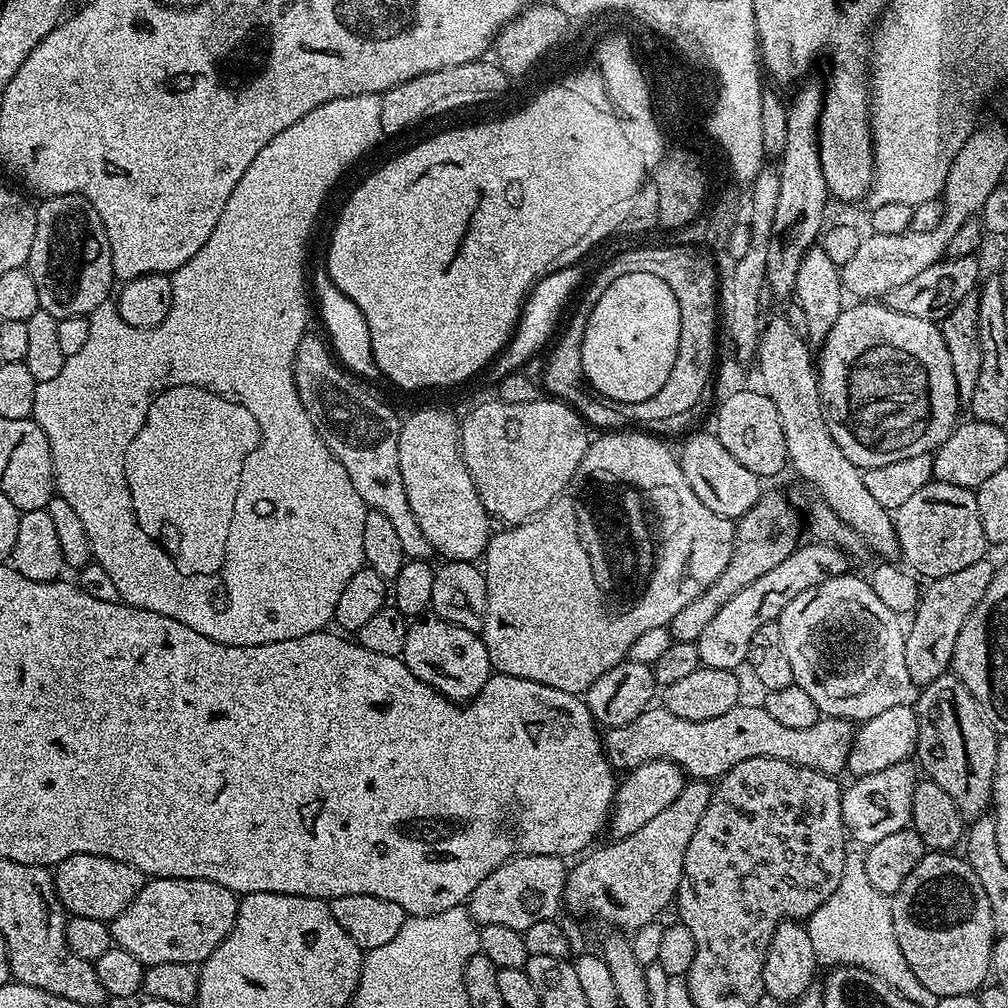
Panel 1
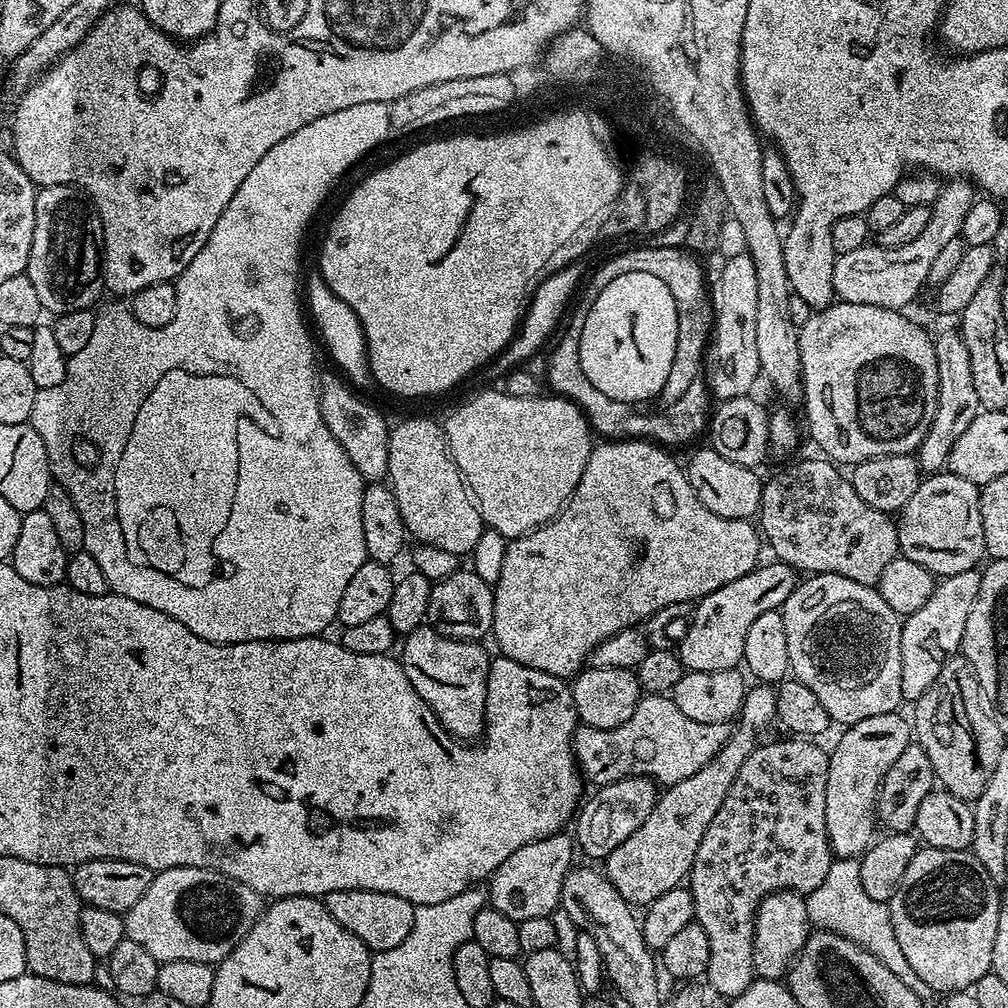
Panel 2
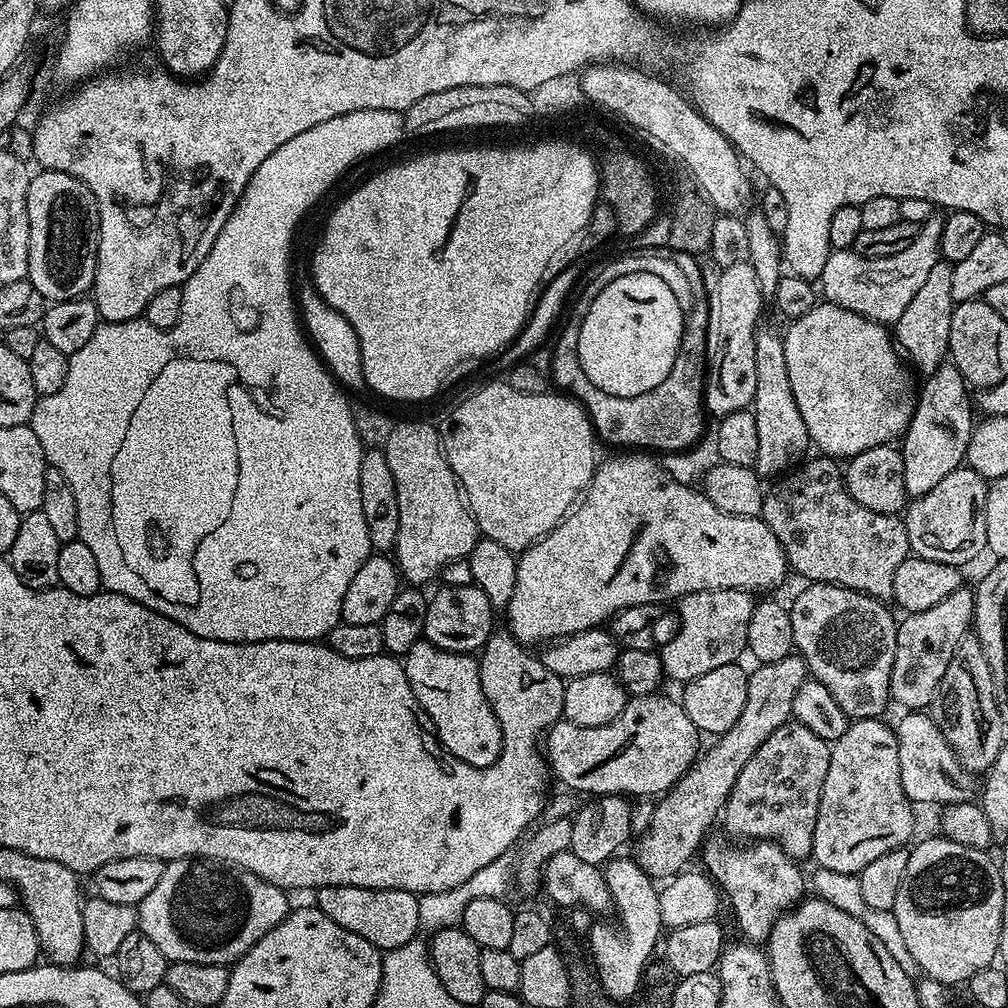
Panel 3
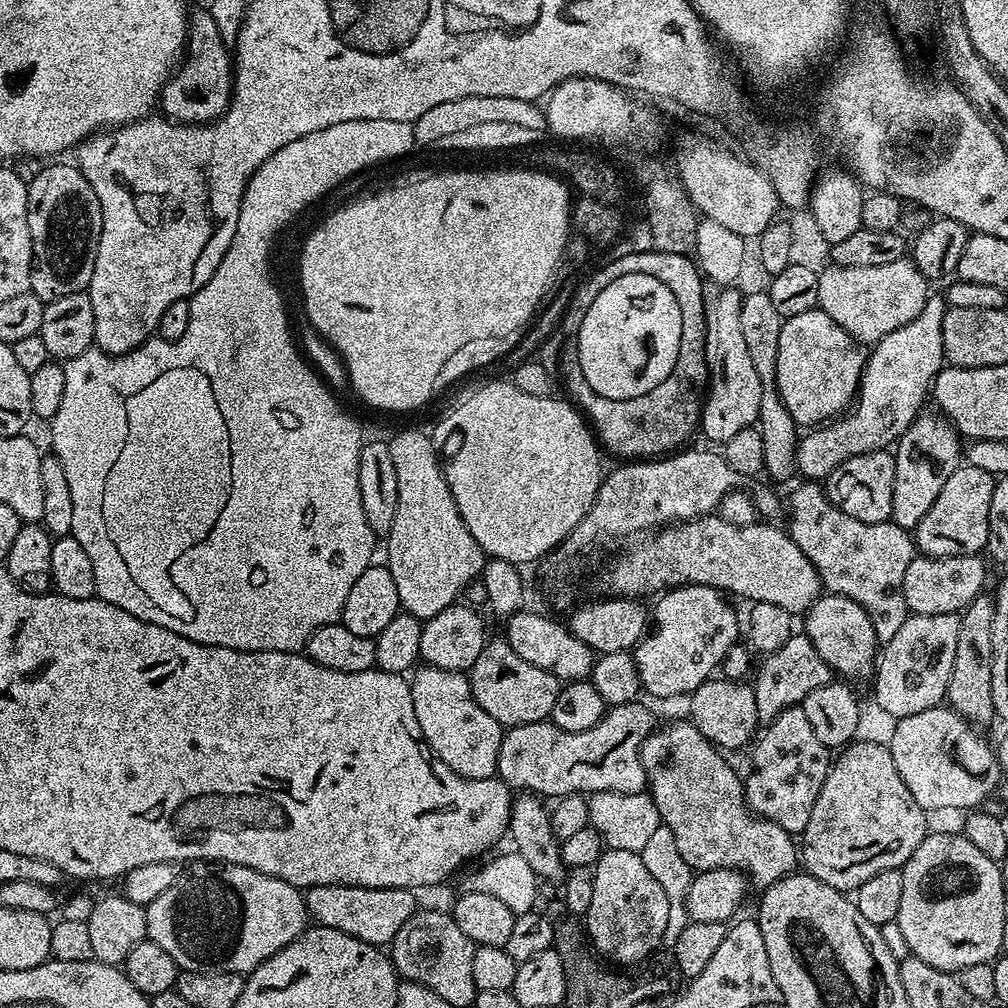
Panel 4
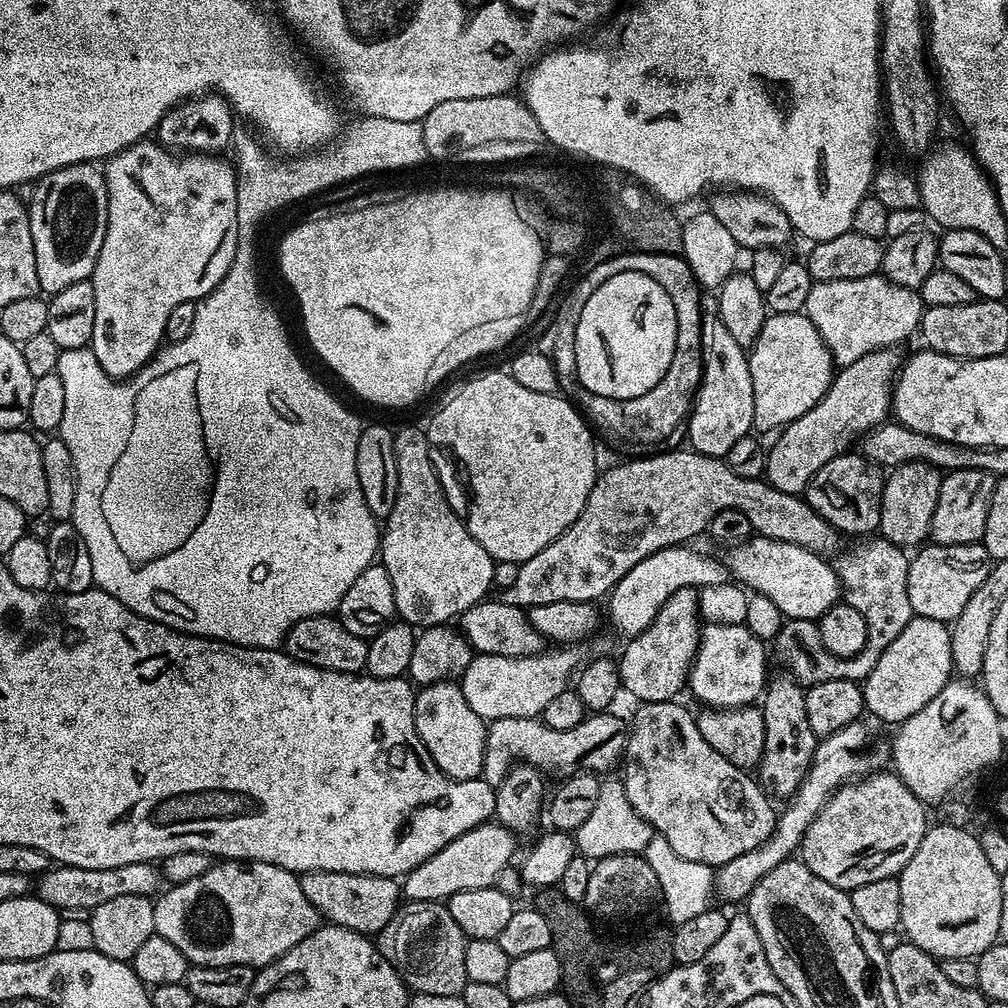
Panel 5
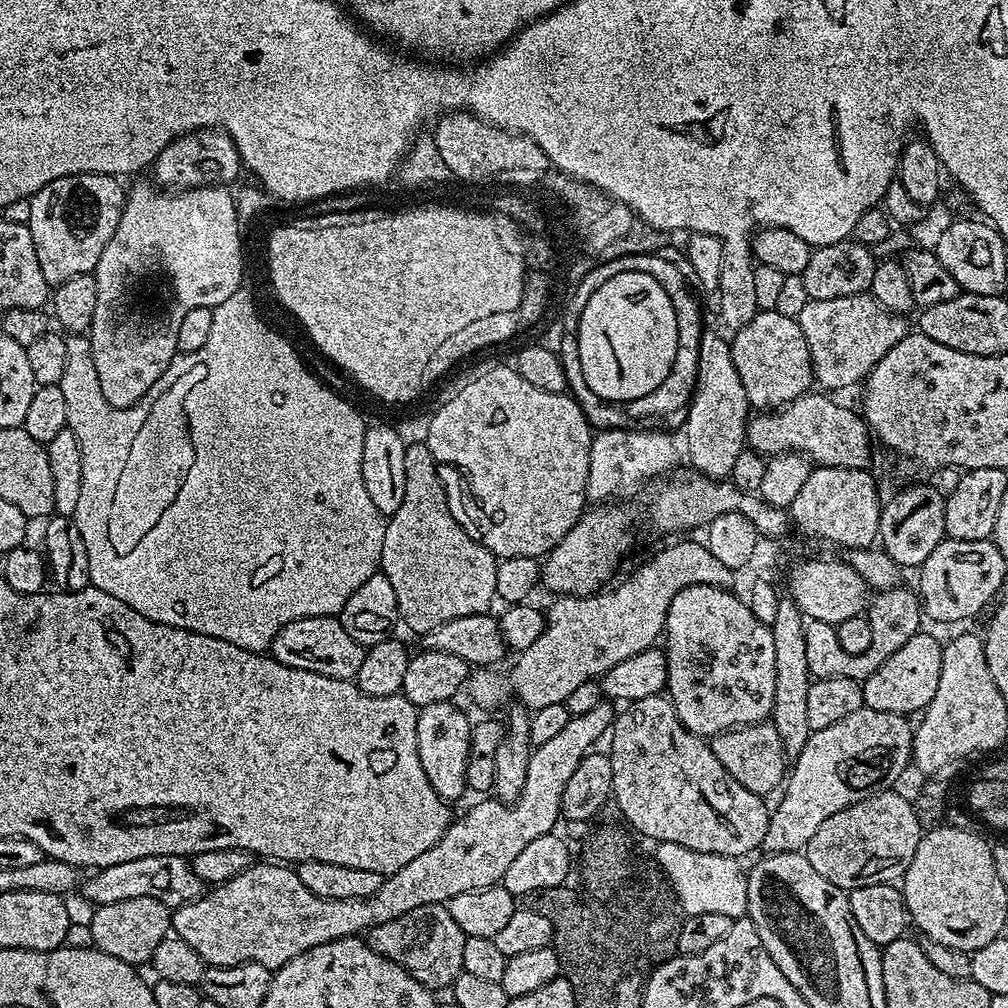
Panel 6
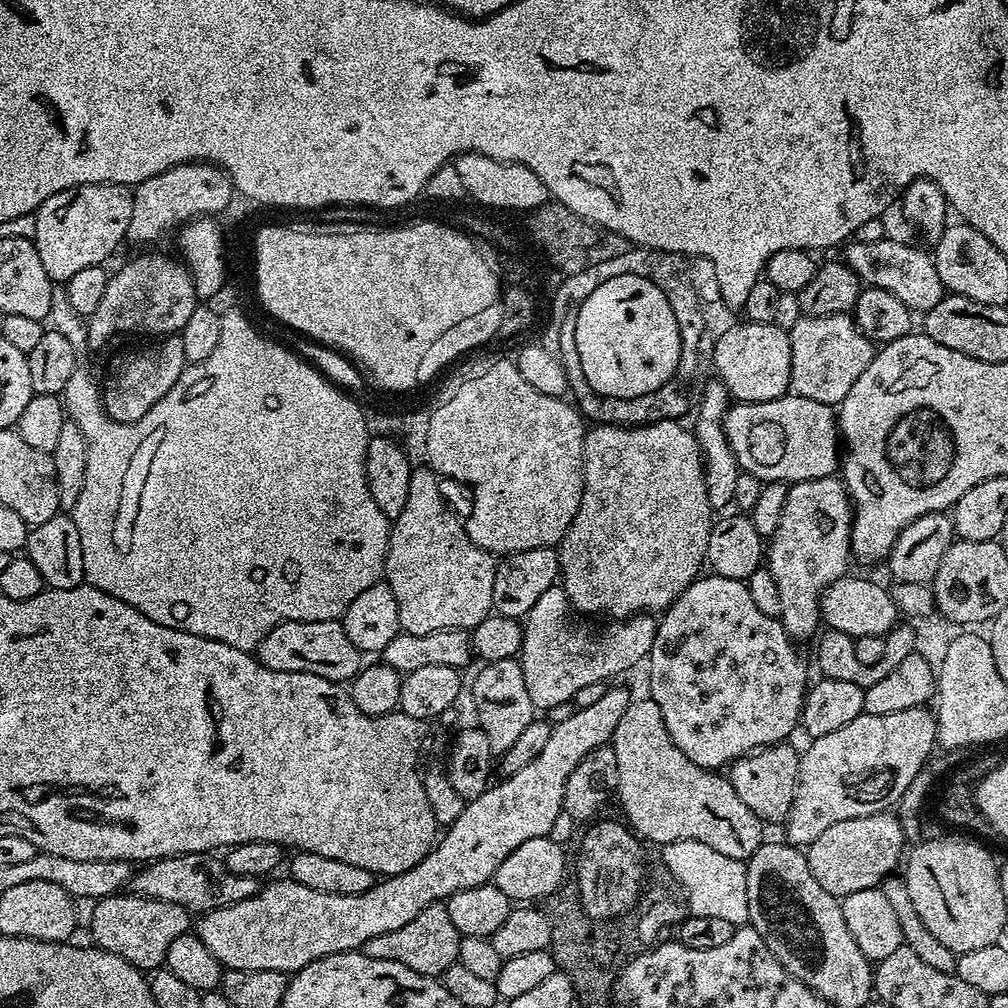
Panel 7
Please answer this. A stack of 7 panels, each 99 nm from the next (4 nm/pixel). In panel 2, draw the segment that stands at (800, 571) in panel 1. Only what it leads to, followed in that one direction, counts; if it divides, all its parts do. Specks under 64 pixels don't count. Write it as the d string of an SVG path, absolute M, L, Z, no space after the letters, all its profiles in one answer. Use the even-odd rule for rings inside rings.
M761 563L750 574L734 582L726 582L726 586L695 601L692 621L684 637L678 640L678 655L687 671L709 672L736 668L744 654L746 630L750 630L761 614L783 609L786 598L790 598L796 588L798 573L788 564L771 563Z

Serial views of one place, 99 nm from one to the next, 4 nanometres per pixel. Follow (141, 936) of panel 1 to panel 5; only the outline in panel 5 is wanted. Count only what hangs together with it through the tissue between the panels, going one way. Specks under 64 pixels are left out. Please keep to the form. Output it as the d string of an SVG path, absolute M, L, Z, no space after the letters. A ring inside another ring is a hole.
M257 860L216 862L207 871L198 874L198 878L171 885L167 890L161 891L155 901L156 935L178 946L178 950L182 950L192 966L250 966L259 970L298 946L302 938L306 938L322 924L320 913L314 910L314 906L310 906L306 894L302 894L297 873Z

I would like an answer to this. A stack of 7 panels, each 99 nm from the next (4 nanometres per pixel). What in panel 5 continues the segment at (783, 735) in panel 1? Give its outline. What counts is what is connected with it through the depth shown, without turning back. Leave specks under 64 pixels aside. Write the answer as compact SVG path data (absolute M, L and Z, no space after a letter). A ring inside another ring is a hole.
M605 710L599 714L589 715L581 724L574 726L574 730L554 730L540 718L502 718L491 721L488 724L488 746L484 755L483 779L489 782L495 781L496 764L504 764L508 759L516 760L512 762L523 762L527 767L536 768L541 774L547 774L549 777L552 775L560 776L556 778L567 778L579 772L604 774L607 768L621 763L630 735L629 725L624 725L622 717L611 716L612 714L611 711Z

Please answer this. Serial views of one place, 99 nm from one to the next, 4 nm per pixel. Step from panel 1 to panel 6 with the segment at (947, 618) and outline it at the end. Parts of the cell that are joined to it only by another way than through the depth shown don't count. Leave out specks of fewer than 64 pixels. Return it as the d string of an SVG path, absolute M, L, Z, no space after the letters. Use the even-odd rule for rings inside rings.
M926 630L918 631L916 636L895 650L880 669L863 681L864 707L901 714L923 713L938 690L943 653L941 641L936 641Z

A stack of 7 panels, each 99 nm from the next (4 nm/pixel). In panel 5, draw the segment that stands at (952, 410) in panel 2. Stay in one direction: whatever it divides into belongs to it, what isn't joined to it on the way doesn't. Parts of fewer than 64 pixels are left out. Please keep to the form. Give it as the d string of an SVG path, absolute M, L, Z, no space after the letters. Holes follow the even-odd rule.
M909 460L889 471L884 482L879 535L901 546L923 545L932 531L932 519L934 508L938 506L941 479L941 469L927 460Z

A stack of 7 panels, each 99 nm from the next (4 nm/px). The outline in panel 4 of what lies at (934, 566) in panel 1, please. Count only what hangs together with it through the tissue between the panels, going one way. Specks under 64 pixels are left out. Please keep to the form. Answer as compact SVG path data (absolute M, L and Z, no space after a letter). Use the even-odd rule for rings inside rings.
M966 462L946 478L946 486L938 494L934 506L926 510L926 518L914 529L914 543L925 556L975 556L988 546L990 530L990 498L994 498L997 477Z

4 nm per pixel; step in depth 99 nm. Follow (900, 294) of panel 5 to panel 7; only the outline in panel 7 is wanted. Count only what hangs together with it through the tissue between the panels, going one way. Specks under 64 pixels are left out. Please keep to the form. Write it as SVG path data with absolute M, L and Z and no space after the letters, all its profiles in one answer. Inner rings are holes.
M848 312L825 316L802 315L789 331L792 354L791 391L797 396L814 398L816 402L838 406L850 394L850 386L870 366L874 344L856 325Z

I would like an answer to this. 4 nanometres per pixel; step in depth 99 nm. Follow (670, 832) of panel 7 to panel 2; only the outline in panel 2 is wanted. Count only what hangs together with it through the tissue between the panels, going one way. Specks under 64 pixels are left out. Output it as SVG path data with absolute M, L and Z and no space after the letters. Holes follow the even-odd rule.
M775 892L758 906L752 943L752 971L761 980L780 980L810 935L808 902L798 892Z

